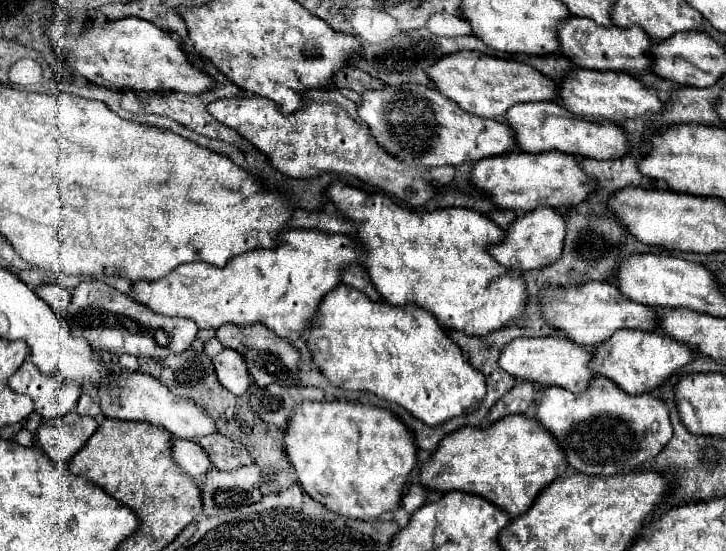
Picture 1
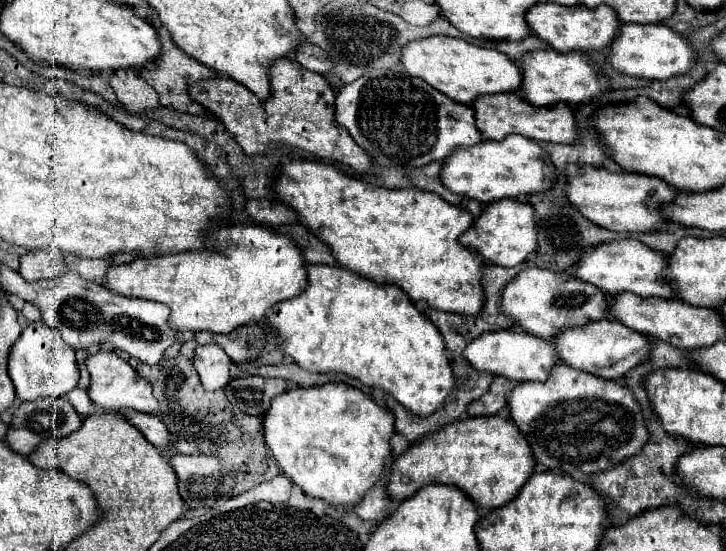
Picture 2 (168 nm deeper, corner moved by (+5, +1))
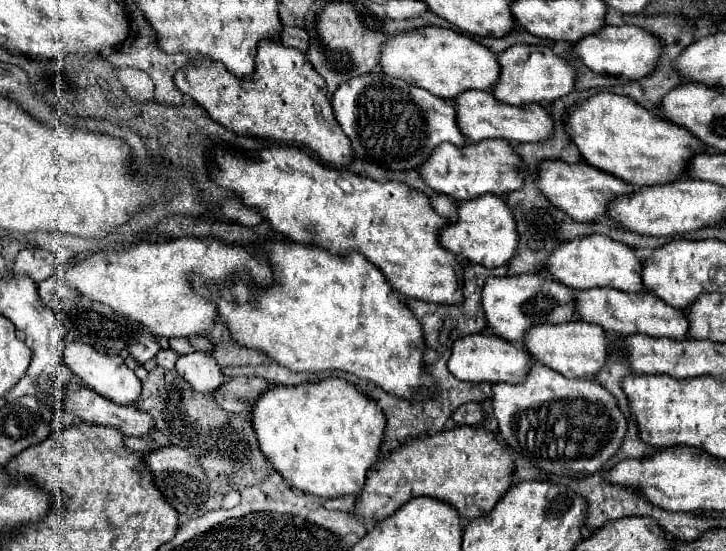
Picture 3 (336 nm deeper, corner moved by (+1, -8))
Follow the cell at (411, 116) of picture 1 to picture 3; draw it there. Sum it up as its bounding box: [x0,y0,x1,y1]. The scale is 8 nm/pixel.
[332,72,466,170]

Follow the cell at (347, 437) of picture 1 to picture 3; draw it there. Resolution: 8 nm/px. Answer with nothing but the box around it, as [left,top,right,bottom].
[254,378,386,498]

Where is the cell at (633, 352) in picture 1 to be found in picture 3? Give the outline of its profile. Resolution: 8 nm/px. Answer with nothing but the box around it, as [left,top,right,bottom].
[526,322,610,380]

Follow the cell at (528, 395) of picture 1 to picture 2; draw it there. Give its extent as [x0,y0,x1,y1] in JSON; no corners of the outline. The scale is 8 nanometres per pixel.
[466,377,514,417]

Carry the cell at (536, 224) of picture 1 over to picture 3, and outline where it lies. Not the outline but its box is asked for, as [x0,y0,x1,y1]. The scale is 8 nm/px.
[440,196,518,268]

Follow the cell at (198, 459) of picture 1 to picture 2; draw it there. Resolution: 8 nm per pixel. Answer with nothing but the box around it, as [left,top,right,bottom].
[118,411,168,449]

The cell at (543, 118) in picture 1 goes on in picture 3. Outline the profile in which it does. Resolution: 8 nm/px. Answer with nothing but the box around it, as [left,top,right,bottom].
[454,92,554,144]

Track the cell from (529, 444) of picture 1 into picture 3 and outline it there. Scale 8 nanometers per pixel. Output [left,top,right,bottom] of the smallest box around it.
[354,426,516,520]

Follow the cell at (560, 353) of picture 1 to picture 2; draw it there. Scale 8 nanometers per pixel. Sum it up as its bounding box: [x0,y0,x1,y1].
[462,329,560,381]

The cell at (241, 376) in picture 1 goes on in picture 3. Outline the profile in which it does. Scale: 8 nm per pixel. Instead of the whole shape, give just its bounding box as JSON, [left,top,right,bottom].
[176,352,224,392]

